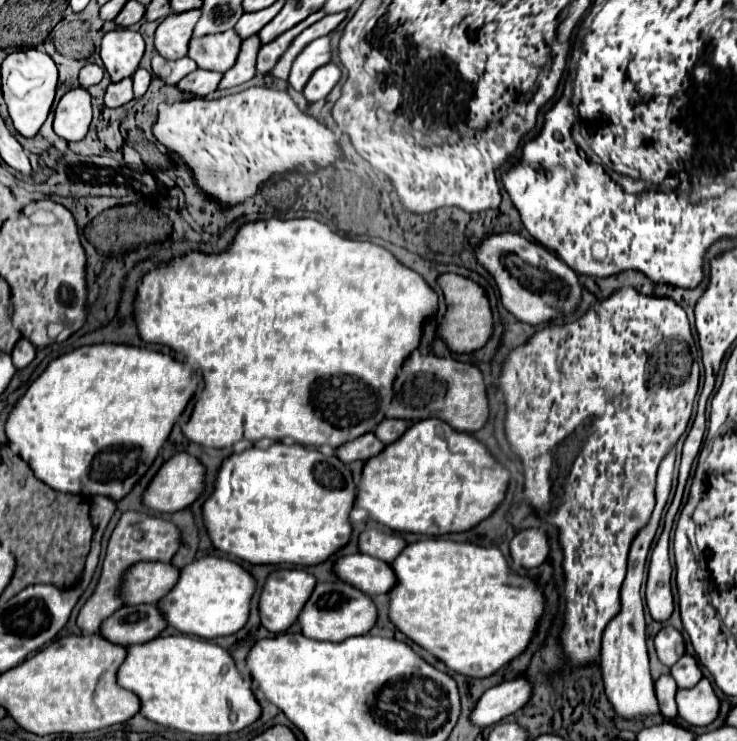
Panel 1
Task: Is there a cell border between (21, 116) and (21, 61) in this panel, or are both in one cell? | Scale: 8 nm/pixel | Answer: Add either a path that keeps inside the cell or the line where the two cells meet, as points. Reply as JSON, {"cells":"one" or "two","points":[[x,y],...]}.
{"cells":"one","points":[[49,82]]}

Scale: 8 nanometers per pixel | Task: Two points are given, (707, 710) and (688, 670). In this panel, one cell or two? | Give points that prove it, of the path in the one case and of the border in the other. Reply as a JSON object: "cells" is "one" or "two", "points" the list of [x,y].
{"cells":"two","points":[[679,689],[694,688],[694,686],[696,686],[696,684],[698,684],[698,682],[700,682],[700,680],[704,677]]}

